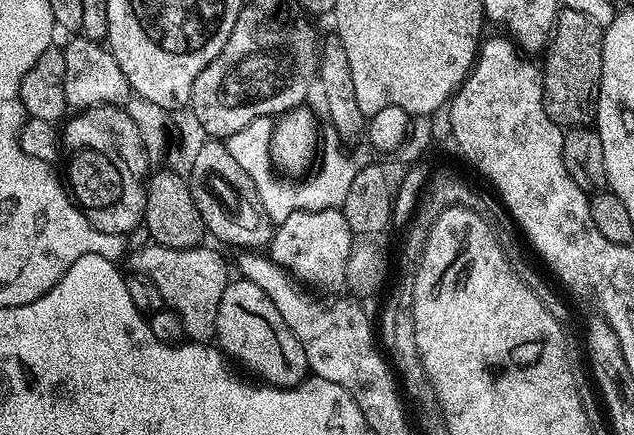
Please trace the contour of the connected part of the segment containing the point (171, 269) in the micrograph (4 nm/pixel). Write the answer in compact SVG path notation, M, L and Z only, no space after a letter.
M154 242L132 255L132 267L140 275L145 275L156 286L156 291L165 299L167 306L179 313L184 322L185 336L193 343L211 344L216 338L218 321L218 301L230 281L228 267L224 259L208 245L170 249Z

